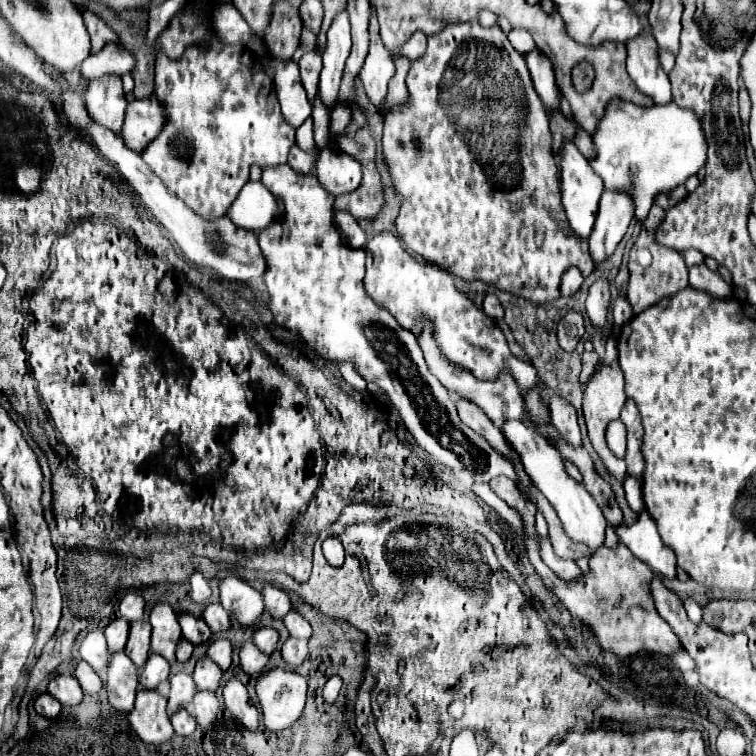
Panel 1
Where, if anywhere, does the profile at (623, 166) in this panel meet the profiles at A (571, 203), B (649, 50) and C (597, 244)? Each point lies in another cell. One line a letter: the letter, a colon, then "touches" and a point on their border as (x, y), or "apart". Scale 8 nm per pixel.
A: touches (597, 174)
B: touches (663, 104)
C: touches (626, 194)

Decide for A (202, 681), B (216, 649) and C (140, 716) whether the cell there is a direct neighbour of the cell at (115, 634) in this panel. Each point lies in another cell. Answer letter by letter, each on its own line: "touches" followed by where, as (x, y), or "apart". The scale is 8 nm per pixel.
A: apart
B: apart
C: apart

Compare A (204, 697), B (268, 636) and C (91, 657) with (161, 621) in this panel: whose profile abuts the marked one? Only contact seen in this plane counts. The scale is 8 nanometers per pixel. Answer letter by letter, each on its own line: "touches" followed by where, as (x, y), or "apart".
A: apart
B: apart
C: apart

